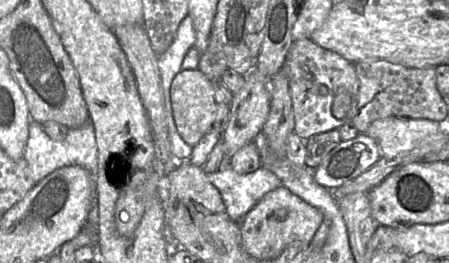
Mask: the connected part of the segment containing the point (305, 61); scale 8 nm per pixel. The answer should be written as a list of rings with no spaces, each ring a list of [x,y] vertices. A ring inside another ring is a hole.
[[[304,38],[293,41],[285,59],[285,69],[289,79],[290,96],[294,114],[294,132],[303,140],[338,129],[351,122],[357,115],[359,80],[356,65],[333,52]],[[325,85],[329,93],[325,96],[319,93],[319,87]],[[340,88],[345,88],[352,97],[351,110],[345,118],[336,118],[332,112],[334,99]]]

